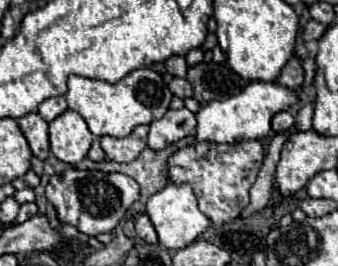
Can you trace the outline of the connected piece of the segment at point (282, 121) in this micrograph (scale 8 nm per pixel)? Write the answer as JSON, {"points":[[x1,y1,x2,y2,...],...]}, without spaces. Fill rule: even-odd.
{"points":[[279,112,279,114,273,116,271,124,273,124,273,130,275,130,275,132,287,132,287,130,293,128,295,118,293,118,289,112]]}

